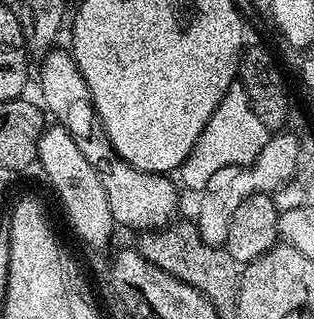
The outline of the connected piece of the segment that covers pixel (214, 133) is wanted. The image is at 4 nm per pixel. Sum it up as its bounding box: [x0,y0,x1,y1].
[179,90,270,194]

